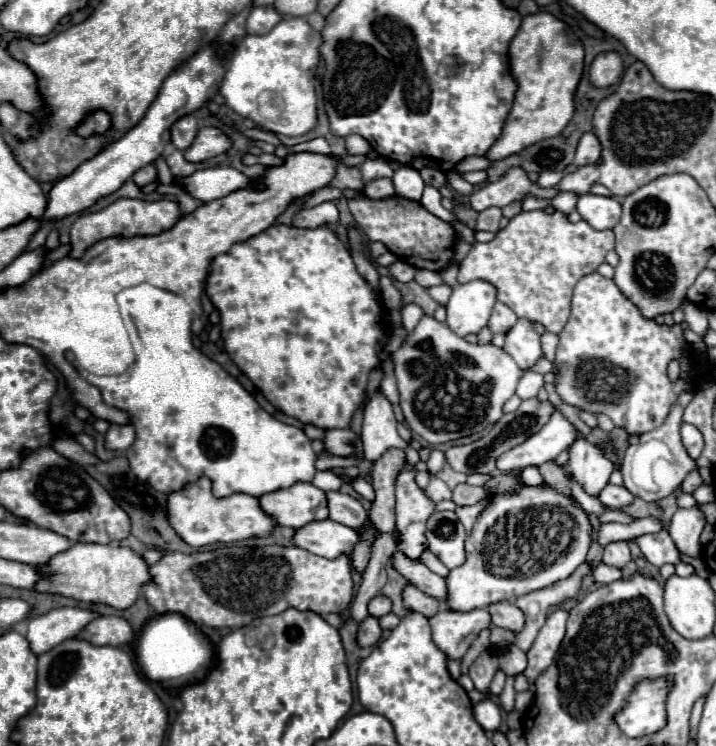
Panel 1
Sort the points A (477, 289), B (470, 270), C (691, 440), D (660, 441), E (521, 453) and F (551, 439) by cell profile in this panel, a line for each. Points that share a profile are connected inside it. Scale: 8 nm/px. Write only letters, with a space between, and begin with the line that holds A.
A
B
C
D
E F

